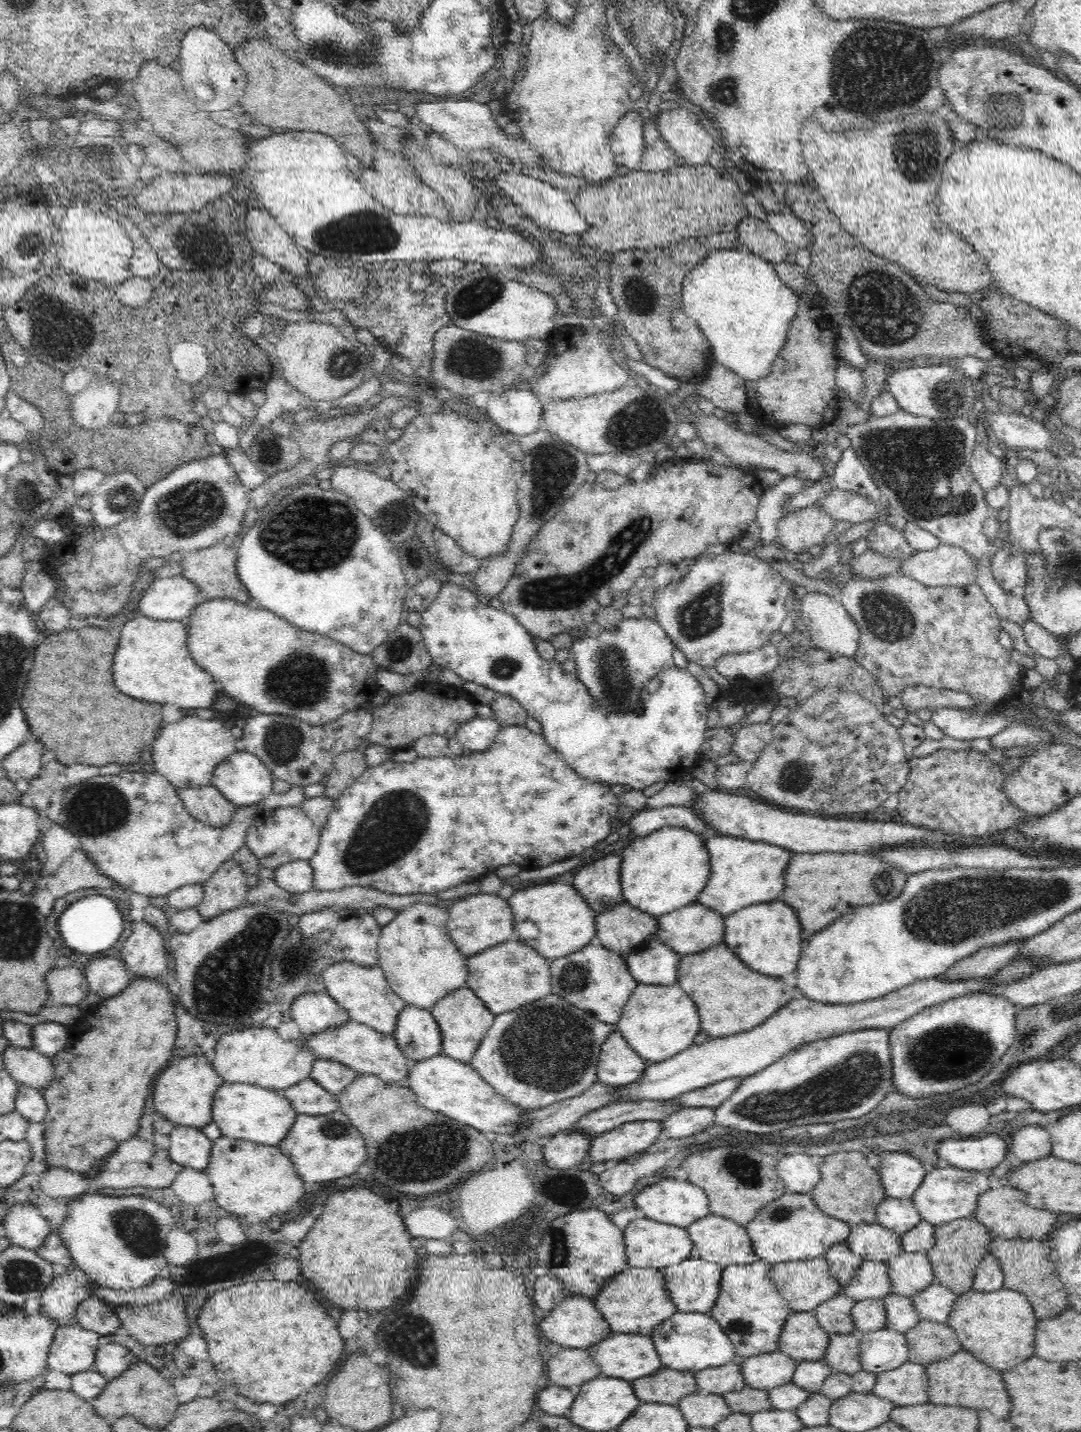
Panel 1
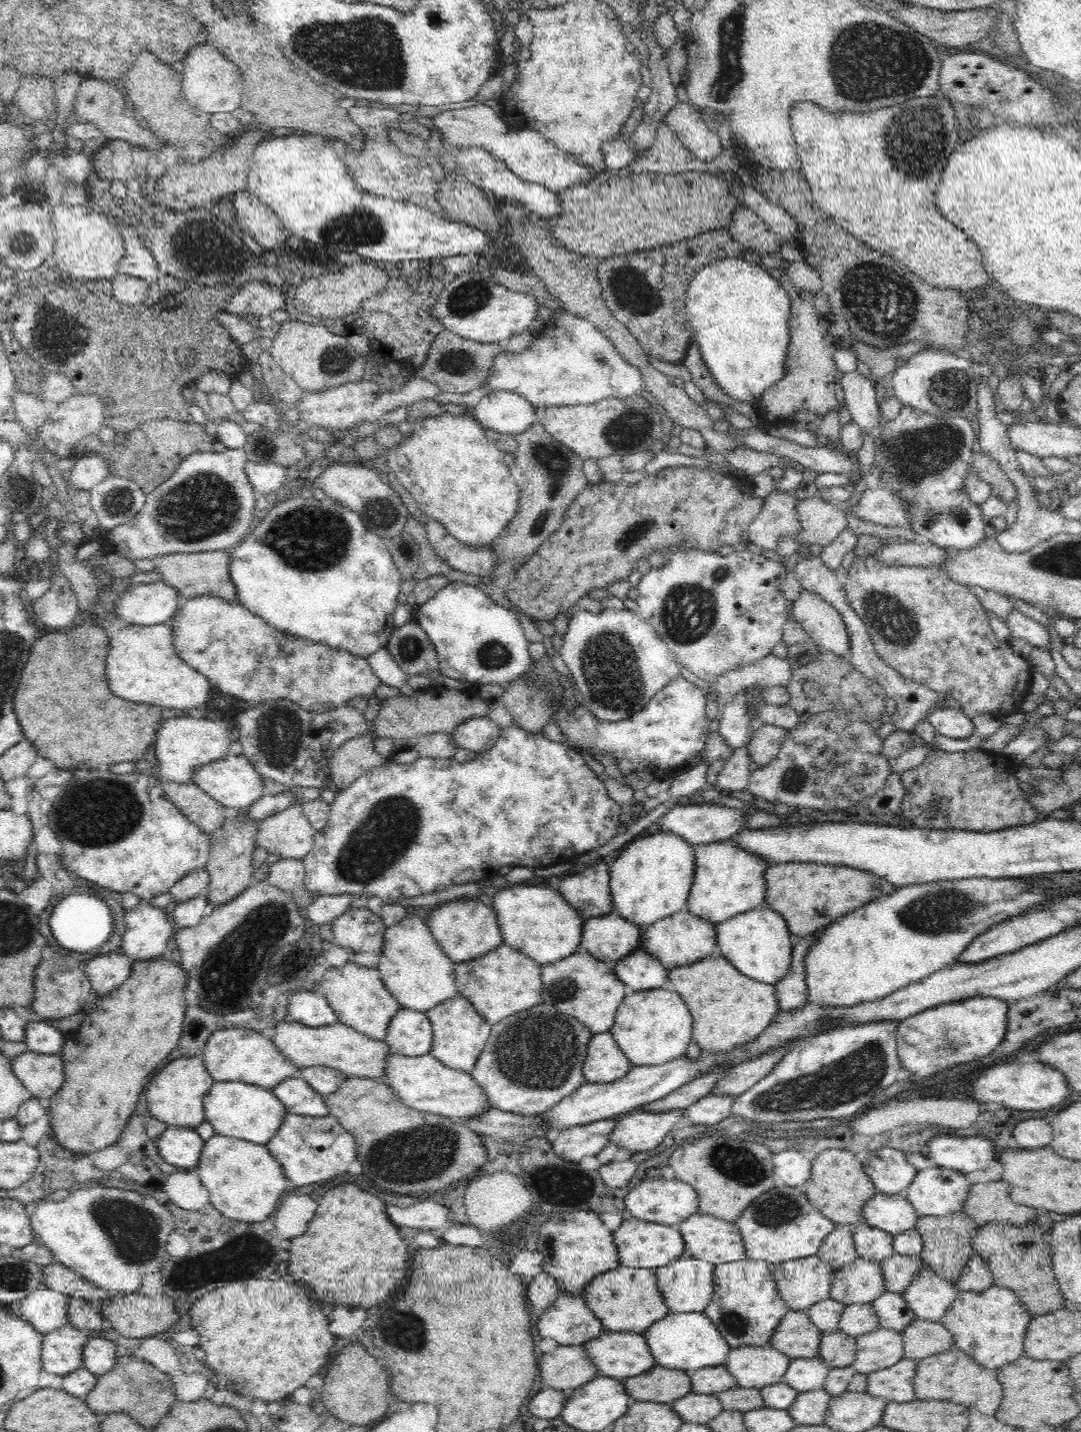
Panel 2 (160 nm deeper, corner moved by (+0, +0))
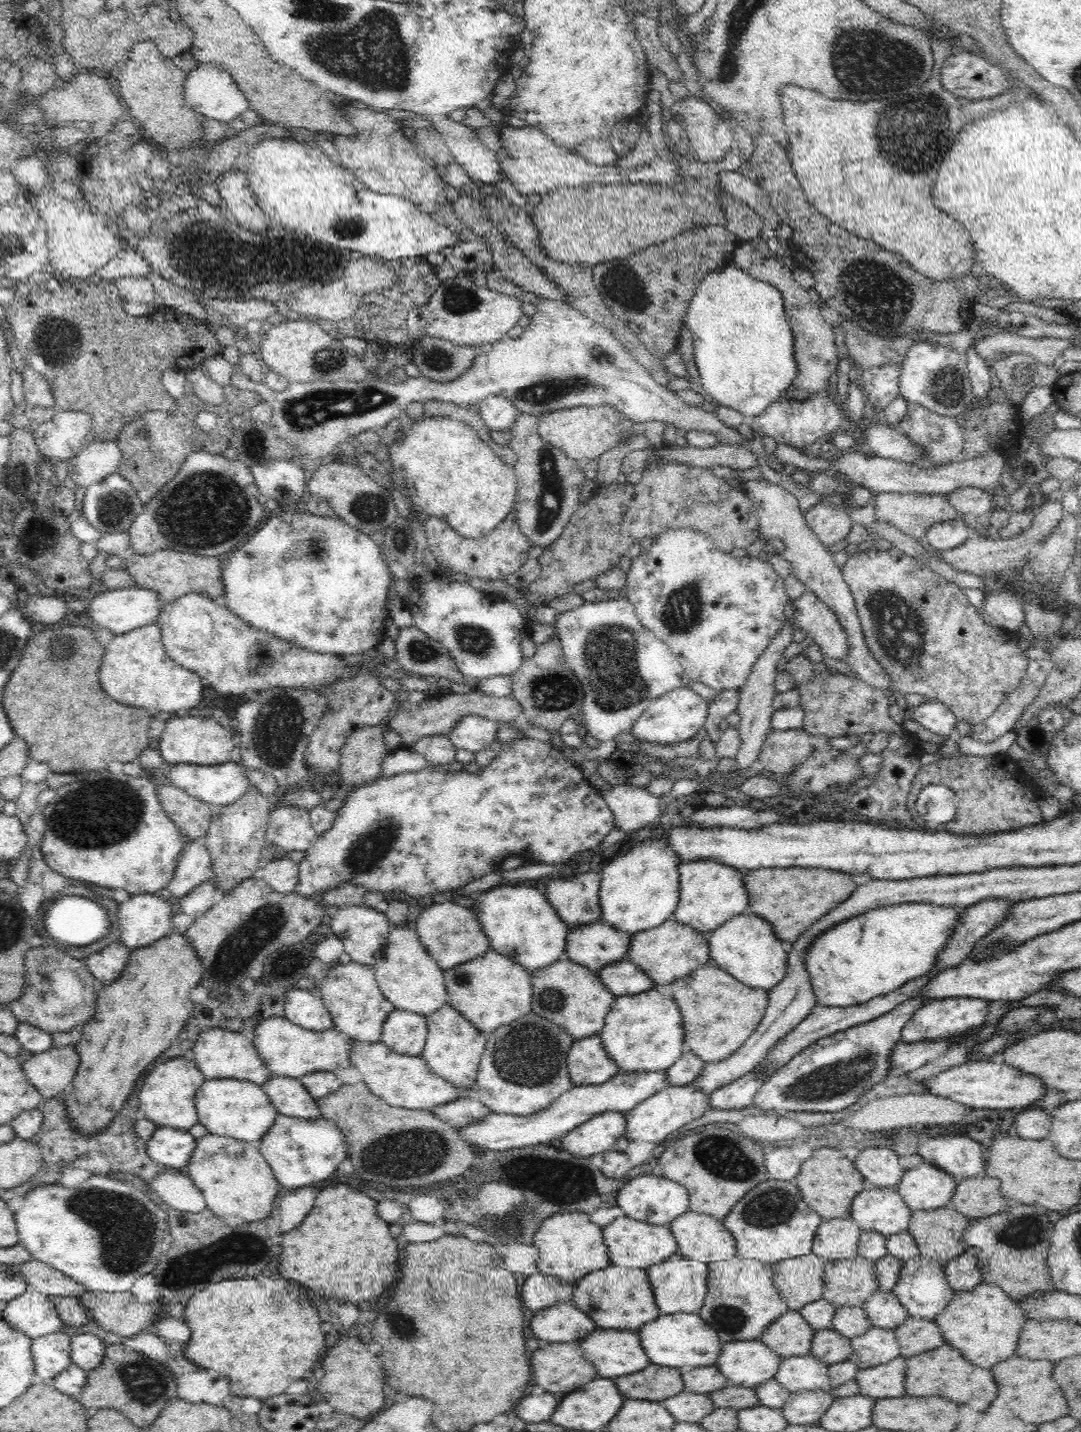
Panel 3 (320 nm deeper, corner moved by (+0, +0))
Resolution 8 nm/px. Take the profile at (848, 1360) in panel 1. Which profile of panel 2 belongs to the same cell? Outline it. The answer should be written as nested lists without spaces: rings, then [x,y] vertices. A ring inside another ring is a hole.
[[[828,1331],[821,1336],[818,1357],[829,1367],[847,1367],[855,1359],[856,1337],[845,1332]]]

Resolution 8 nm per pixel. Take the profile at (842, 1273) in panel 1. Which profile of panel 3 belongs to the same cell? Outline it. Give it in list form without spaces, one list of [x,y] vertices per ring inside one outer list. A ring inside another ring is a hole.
[[[823,1219],[816,1229],[812,1253],[833,1262],[857,1255],[861,1228],[848,1219]]]

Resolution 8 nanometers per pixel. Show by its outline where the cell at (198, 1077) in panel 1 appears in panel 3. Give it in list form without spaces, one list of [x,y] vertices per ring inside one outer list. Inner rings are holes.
[[[174,1057],[158,1064],[142,1082],[138,1092],[139,1114],[158,1127],[171,1127],[188,1131],[199,1124],[195,1105],[195,1094],[205,1081],[194,1059]]]

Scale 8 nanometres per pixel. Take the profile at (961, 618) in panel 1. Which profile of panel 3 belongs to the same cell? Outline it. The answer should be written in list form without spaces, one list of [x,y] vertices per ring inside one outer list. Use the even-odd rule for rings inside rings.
[[[896,548],[849,552],[841,569],[853,594],[866,647],[886,669],[893,690],[902,696],[919,694],[944,704],[966,724],[983,723],[1018,688],[1028,670],[1028,658],[1016,640],[988,624],[958,585],[946,580],[917,557]]]

